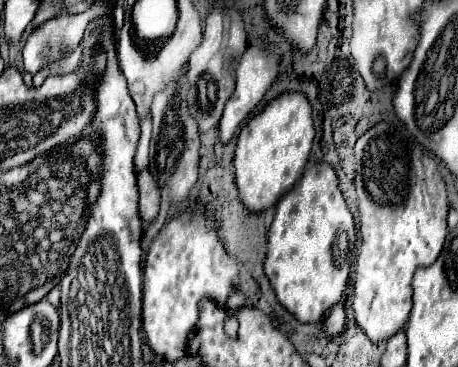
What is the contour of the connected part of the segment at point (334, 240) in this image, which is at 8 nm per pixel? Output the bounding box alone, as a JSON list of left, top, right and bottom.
[264,162,354,322]

